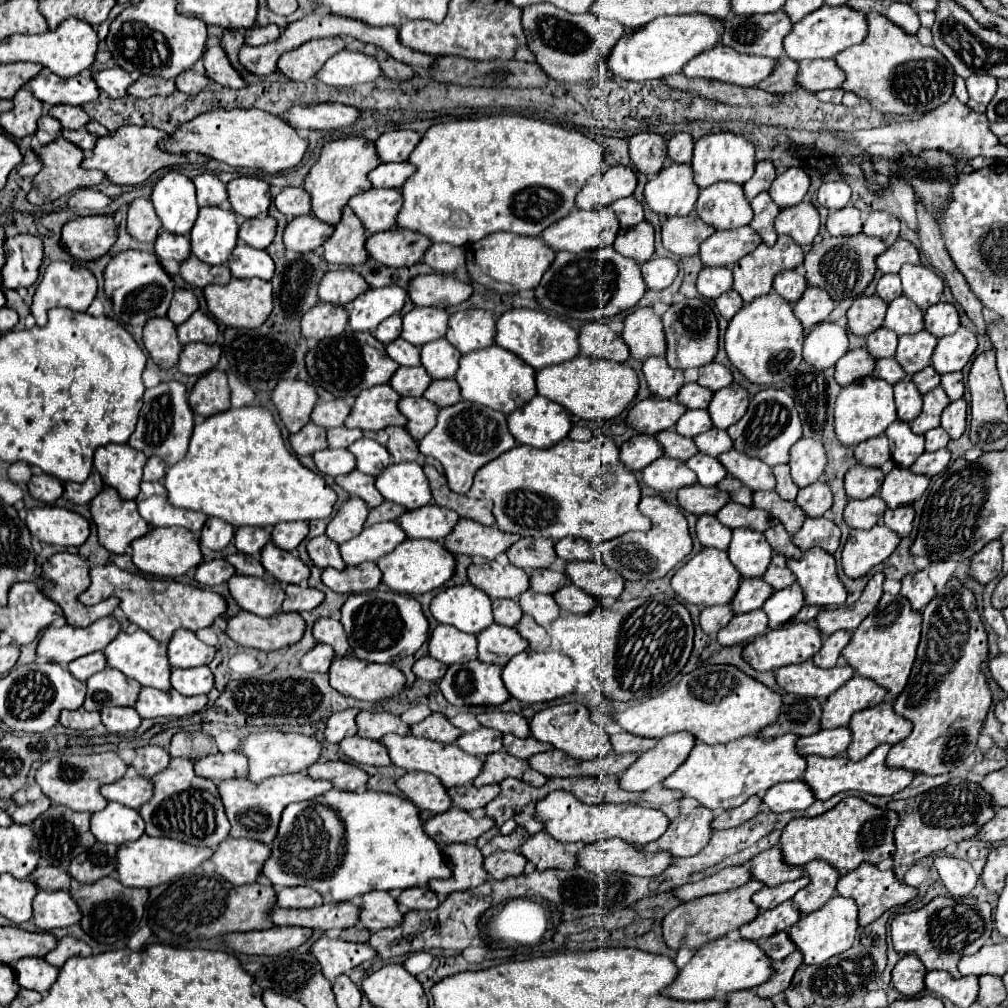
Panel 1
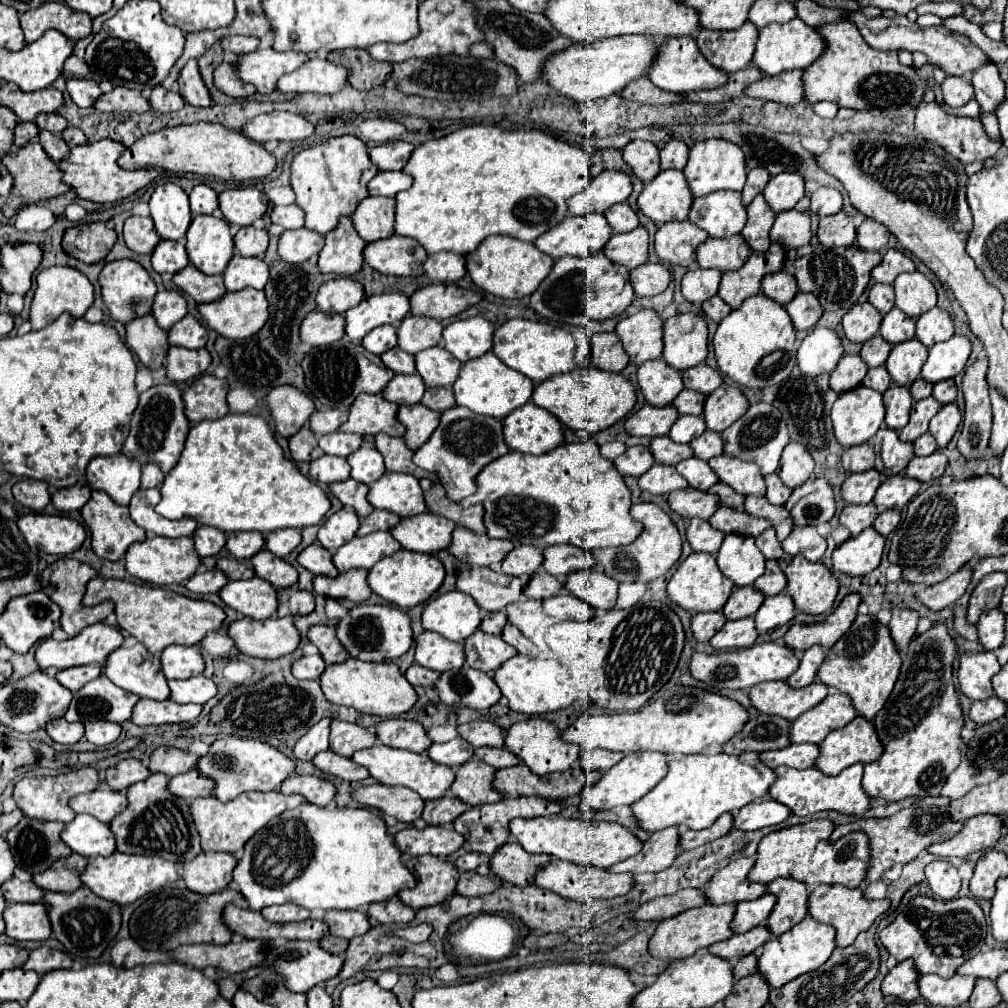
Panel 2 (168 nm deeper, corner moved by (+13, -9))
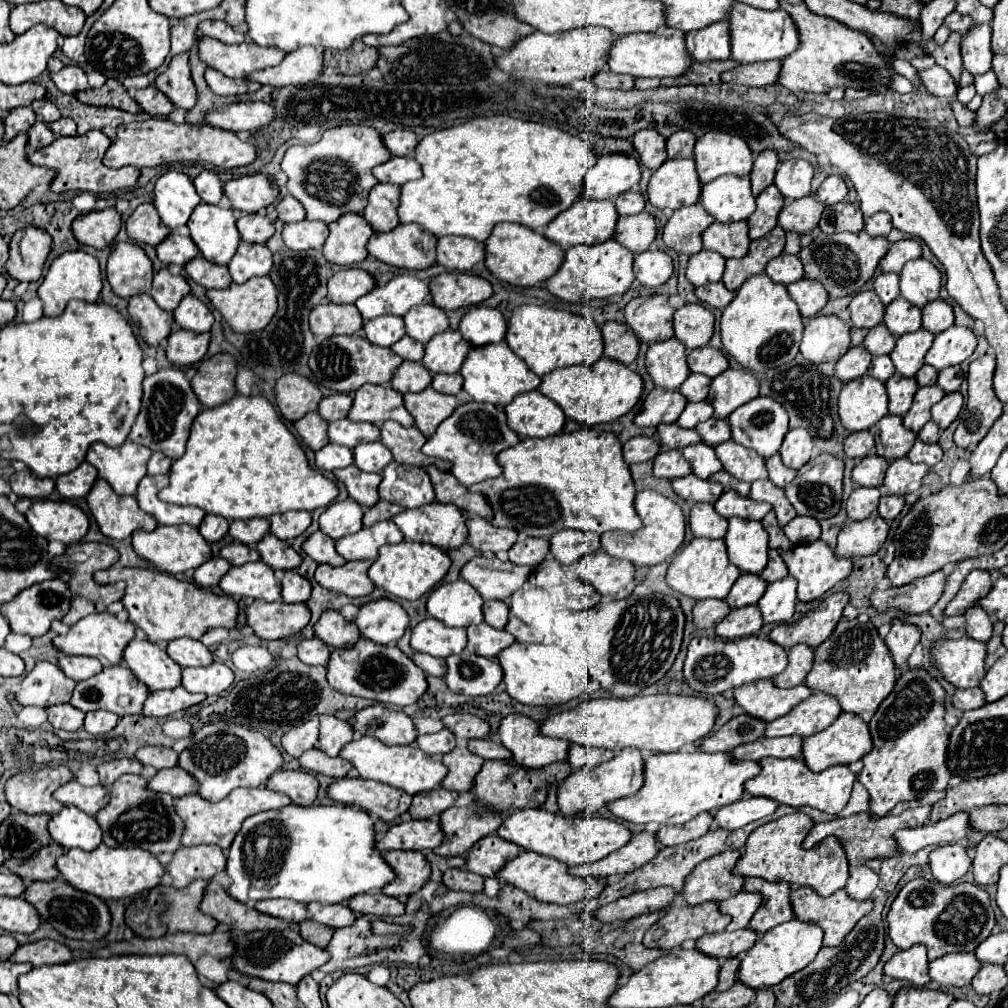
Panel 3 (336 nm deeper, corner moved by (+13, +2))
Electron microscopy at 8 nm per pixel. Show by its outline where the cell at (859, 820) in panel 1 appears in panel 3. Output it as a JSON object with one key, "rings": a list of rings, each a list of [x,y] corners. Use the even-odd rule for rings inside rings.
{"rings":[[[803,813],[779,817],[771,823],[757,827],[749,835],[745,843],[745,855],[735,863],[733,873],[741,877],[761,877],[765,881],[785,881],[789,885],[805,885],[811,887],[821,897],[829,897],[837,889],[843,889],[849,879],[845,849],[837,839],[827,837],[827,843],[821,841],[813,849],[805,851],[801,843],[811,827],[813,821]]]}

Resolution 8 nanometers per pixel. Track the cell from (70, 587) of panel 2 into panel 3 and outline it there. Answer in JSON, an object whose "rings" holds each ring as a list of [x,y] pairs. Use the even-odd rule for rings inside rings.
{"rings":[[[79,542],[67,547],[67,553],[63,557],[57,559],[59,567],[63,567],[63,571],[67,571],[67,581],[69,581],[69,587],[73,591],[73,601],[71,601],[71,609],[69,613],[61,619],[63,623],[67,625],[73,625],[75,621],[83,619],[85,615],[91,615],[91,613],[101,613],[105,611],[113,601],[119,601],[125,593],[125,583],[109,583],[109,585],[97,585],[93,581],[93,573],[99,571],[99,569],[109,569],[113,563],[117,563],[119,559],[119,551],[111,545],[103,545],[103,543],[97,542]]]}

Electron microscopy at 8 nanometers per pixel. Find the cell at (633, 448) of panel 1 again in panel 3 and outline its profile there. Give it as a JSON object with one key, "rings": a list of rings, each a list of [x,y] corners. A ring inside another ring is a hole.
{"rings":[[[633,437],[623,445],[623,457],[629,465],[631,463],[643,463],[643,461],[655,459],[659,449],[661,449],[659,443],[649,439],[649,437]]]}

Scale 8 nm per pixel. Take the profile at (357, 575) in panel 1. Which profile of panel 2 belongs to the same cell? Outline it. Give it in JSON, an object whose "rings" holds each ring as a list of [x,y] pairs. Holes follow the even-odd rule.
{"rings":[[[349,570],[335,578],[315,576],[313,588],[325,598],[345,598],[355,604],[361,604],[371,596],[371,590],[367,594],[367,570]]]}

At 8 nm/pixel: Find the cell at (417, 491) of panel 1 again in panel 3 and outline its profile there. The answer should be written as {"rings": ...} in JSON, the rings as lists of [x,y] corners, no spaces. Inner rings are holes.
{"rings":[[[395,461],[383,471],[379,495],[381,499],[393,501],[407,509],[435,501],[433,485],[429,481],[427,471],[415,465],[401,465]]]}

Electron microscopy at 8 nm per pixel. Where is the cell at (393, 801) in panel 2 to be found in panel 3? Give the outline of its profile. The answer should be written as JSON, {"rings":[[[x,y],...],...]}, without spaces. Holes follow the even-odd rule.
{"rings":[[[359,777],[337,779],[327,787],[327,797],[349,807],[359,807],[369,815],[377,815],[385,823],[405,813],[411,805],[411,797],[405,791]]]}

